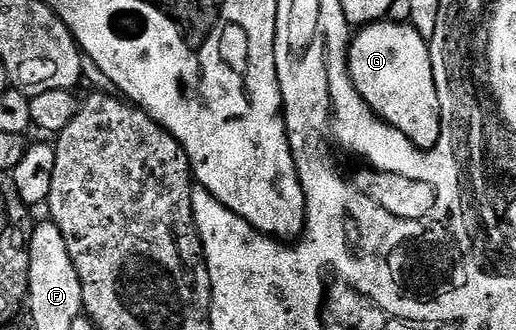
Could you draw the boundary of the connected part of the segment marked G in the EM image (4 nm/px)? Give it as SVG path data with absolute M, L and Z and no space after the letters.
M376 22L366 25L359 37L349 44L349 71L351 83L360 94L360 98L371 108L379 119L396 128L401 134L412 141L418 149L432 149L438 142L442 129L433 127L434 123L442 122L440 116L441 88L435 85L437 68L432 62L429 44L421 38L421 34L410 23L387 24Z

